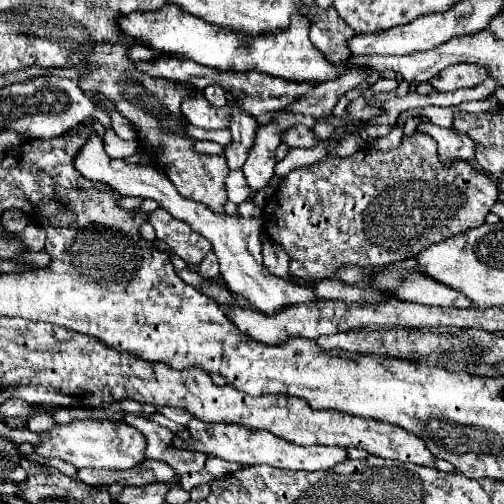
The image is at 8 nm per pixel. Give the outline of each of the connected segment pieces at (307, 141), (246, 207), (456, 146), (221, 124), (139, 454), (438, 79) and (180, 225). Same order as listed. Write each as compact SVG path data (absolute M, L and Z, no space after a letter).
M297 125L297 127L291 127L285 135L283 135L283 143L289 145L289 147L315 147L319 143L319 137L313 133L311 127L307 125Z
M244 201L238 205L237 210L243 217L262 217L262 208L256 206L252 201Z
M425 125L425 129L437 141L437 145L439 145L437 153L443 163L453 161L453 159L469 161L473 157L475 147L473 147L473 139L469 139L469 135L459 133L455 129L439 127L439 125Z
M197 95L195 99L187 99L181 105L181 113L185 115L185 119L195 125L201 127L205 131L217 131L217 129L227 129L229 127L229 115L231 115L231 107L225 105L221 109L211 107L203 95Z
M73 421L69 425L55 425L49 431L39 433L41 445L35 451L43 457L57 457L63 459L77 469L81 467L95 467L95 469L133 469L137 463L147 459L147 439L145 435L121 421Z
M459 63L437 73L433 79L429 79L429 83L435 91L457 91L457 89L475 87L477 83L483 83L483 79L487 77L489 71L481 71L481 67Z
M163 207L149 213L149 223L153 225L157 239L167 243L167 247L187 263L201 263L203 257L213 249L205 237L195 233L187 223L175 219Z

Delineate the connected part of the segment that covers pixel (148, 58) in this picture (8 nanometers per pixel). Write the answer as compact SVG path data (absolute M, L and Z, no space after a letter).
M140 44L134 45L133 49L129 51L129 55L131 55L131 59L135 63L151 63L151 61L163 57L163 55L157 55L157 51L153 51L153 49Z

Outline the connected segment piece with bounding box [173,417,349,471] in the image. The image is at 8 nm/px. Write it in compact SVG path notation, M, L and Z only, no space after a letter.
M191 419L189 427L189 439L173 439L173 445L181 449L193 449L201 451L205 455L215 455L225 461L241 463L241 465L271 465L279 469L303 469L303 471L329 471L337 463L343 463L347 457L347 451L343 447L327 447L327 445L315 445L315 447L301 447L295 443L289 443L273 433L267 431L249 431L249 427L237 427L237 425L225 425L225 423L205 423L201 419Z

